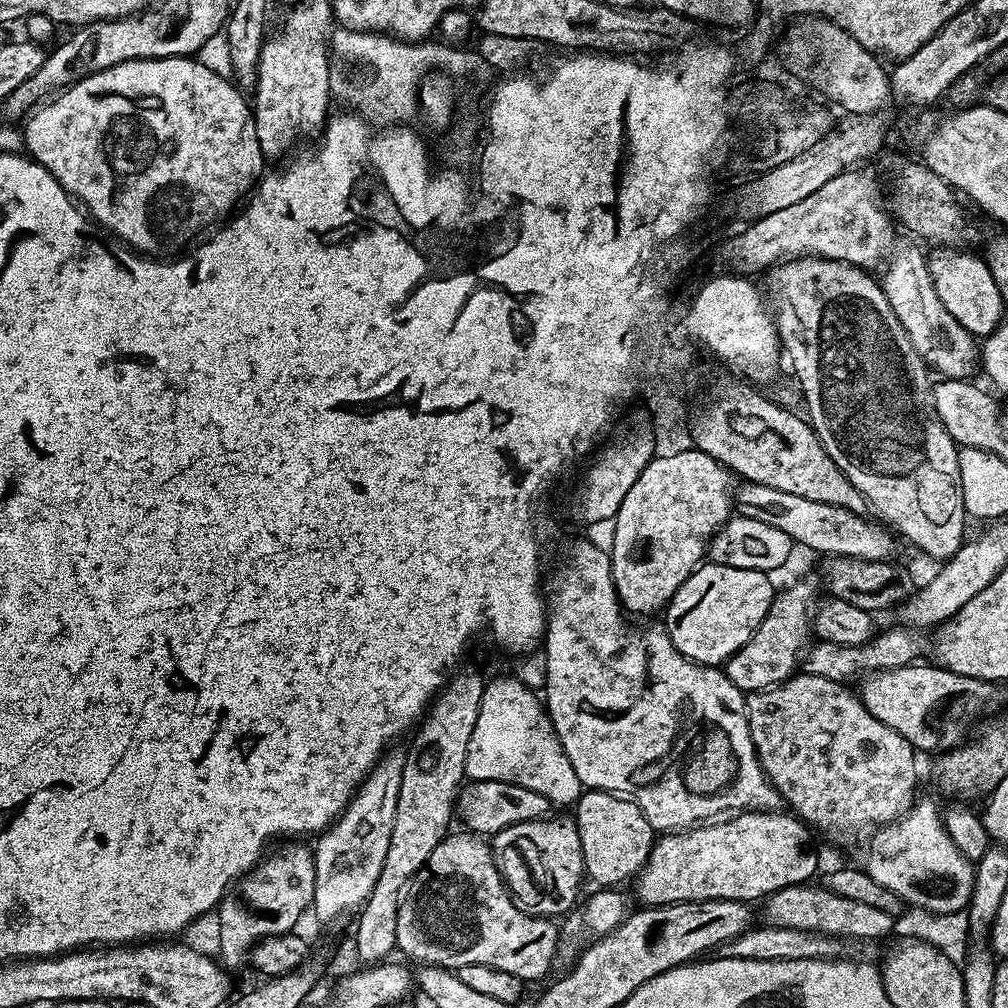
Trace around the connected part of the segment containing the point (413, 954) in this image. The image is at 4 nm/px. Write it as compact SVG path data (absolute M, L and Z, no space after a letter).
M449 834L445 836L444 841L438 846L434 846L434 850L430 854L430 858L421 866L414 874L414 878L404 889L400 897L400 905L398 906L398 922L396 923L396 948L404 951L412 960L417 960L417 965L431 966L434 968L451 968L457 970L462 966L470 966L471 963L478 963L484 967L497 968L498 970L506 970L506 974L514 974L519 980L531 982L531 980L540 980L552 968L552 960L557 959L557 948L559 946L560 929L555 919L533 914L524 911L519 903L517 905L512 901L510 893L504 889L504 880L500 877L500 872L496 869L496 860L493 849L487 848L485 841L476 834L464 834L468 836L455 836Z

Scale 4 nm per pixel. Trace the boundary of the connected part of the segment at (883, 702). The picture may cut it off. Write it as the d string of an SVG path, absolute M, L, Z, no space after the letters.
M932 662L924 663L872 672L859 681L858 695L878 722L902 734L917 753L949 752L969 739L973 731L972 719L979 712L996 708L1003 702L1004 692L1000 689L1003 687L991 680L975 680L954 674L949 668L941 668Z

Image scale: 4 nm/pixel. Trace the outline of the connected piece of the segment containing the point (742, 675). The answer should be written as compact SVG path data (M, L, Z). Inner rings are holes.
M800 580L793 588L773 595L770 610L758 630L723 665L723 672L740 692L763 692L788 680L801 667L802 657L814 636L815 600L816 588L808 580Z

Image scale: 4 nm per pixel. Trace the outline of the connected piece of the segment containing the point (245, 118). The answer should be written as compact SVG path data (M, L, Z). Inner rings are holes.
M167 56L157 60L127 60L116 64L113 68L82 78L77 84L63 89L55 98L41 103L27 117L28 125L23 125L22 128L27 155L37 160L46 170L50 170L50 174L54 174L54 178L68 191L69 196L75 198L87 209L95 223L101 228L107 228L113 236L124 241L129 248L145 256L160 258L165 254L179 253L181 251L179 248L187 240L195 241L197 239L195 236L203 228L211 229L217 222L223 221L241 203L242 198L253 191L254 185L265 171L266 157L258 142L256 117L249 101L248 104L244 101L245 93L227 75L226 77L219 76L214 69L207 68L198 61L199 59L191 56Z

